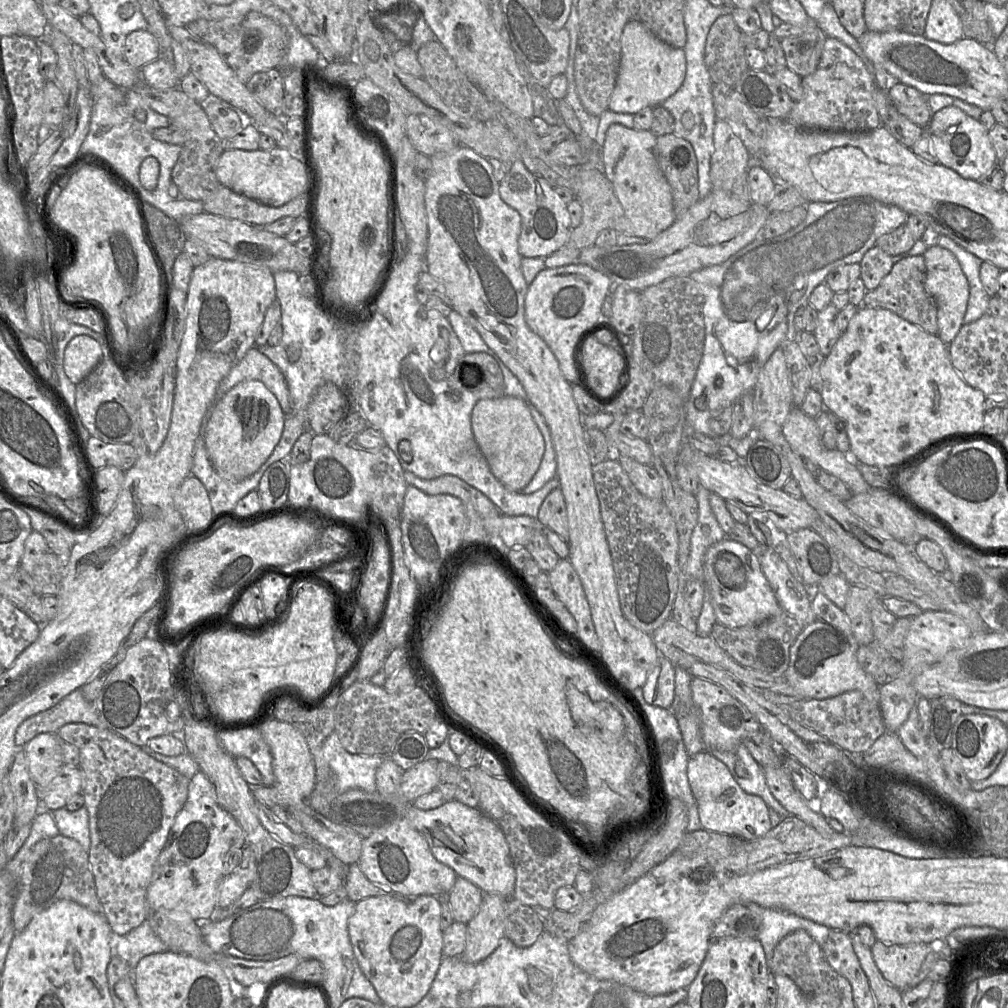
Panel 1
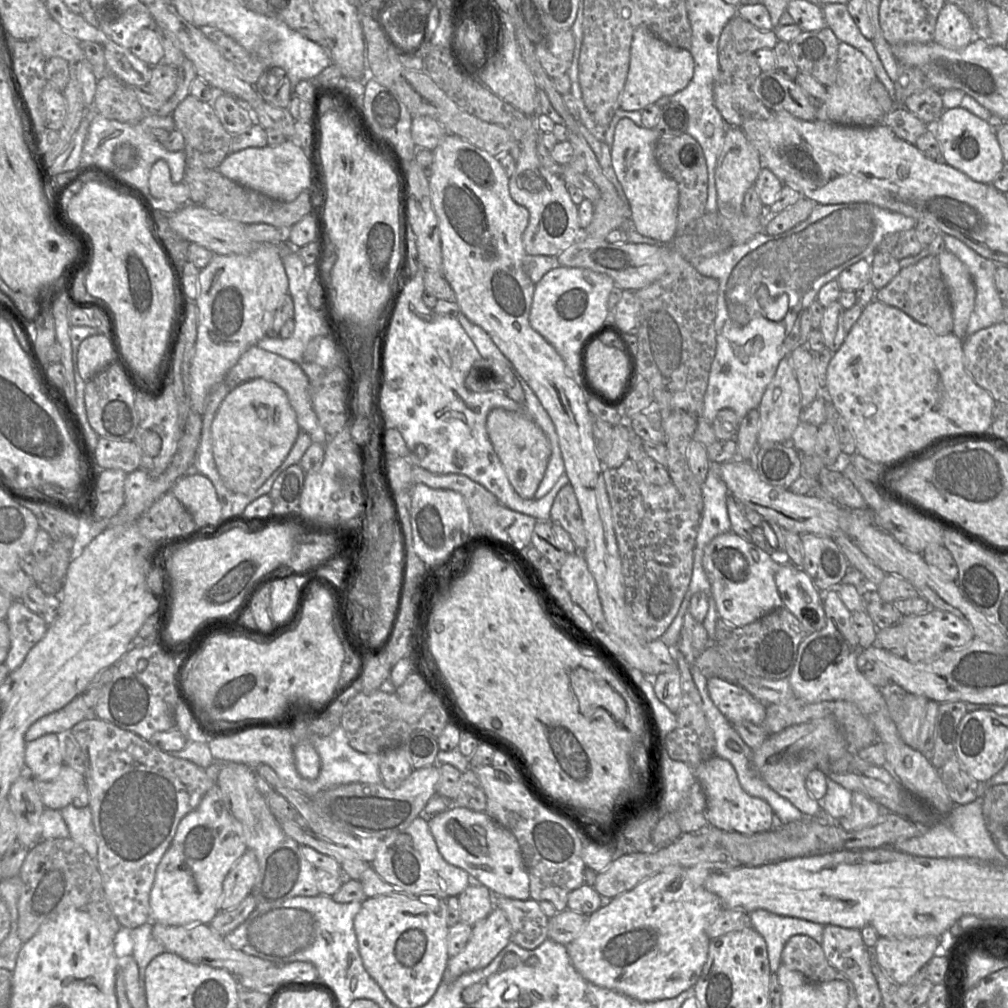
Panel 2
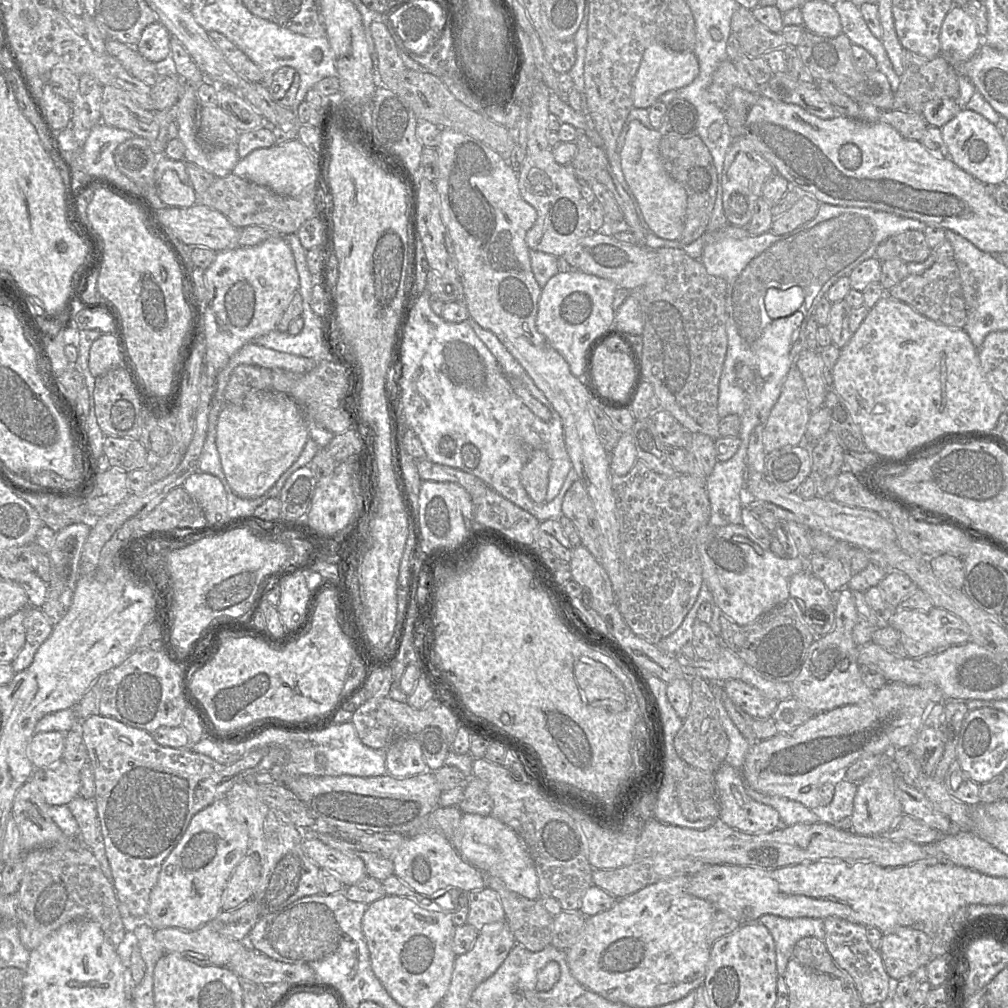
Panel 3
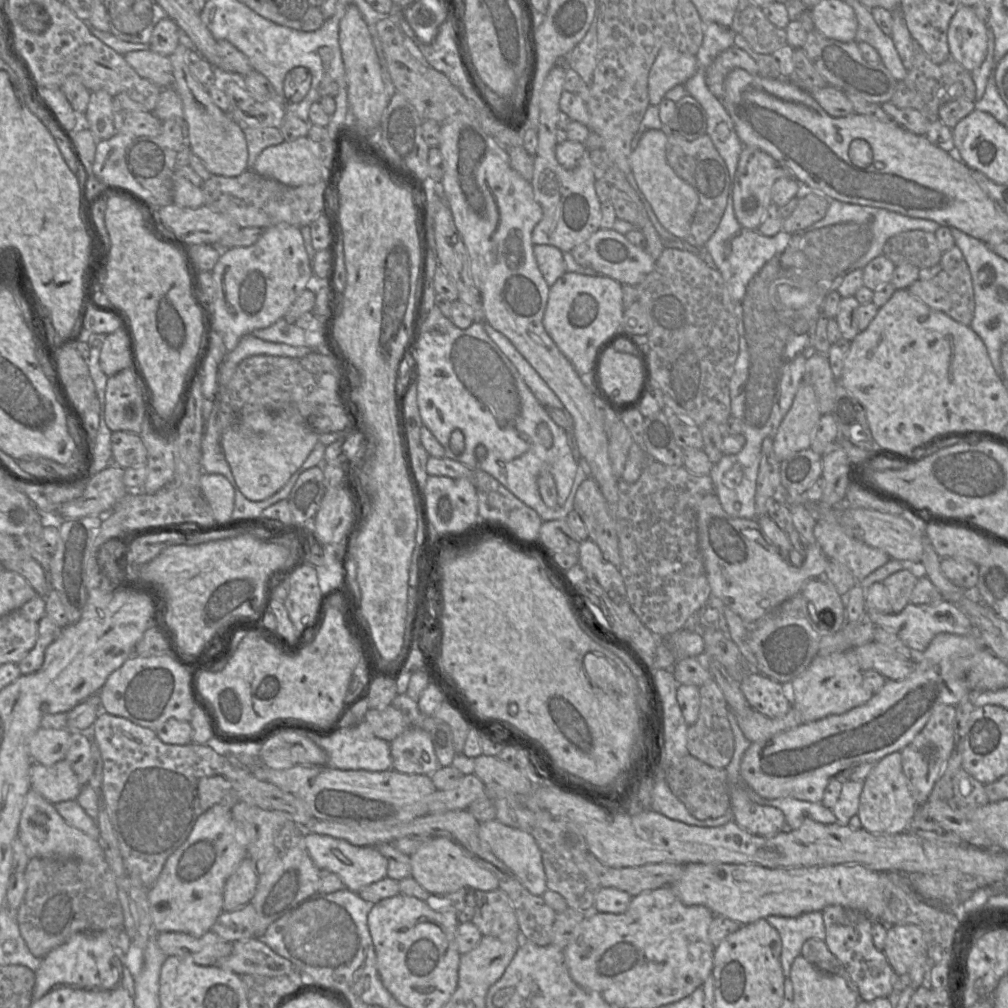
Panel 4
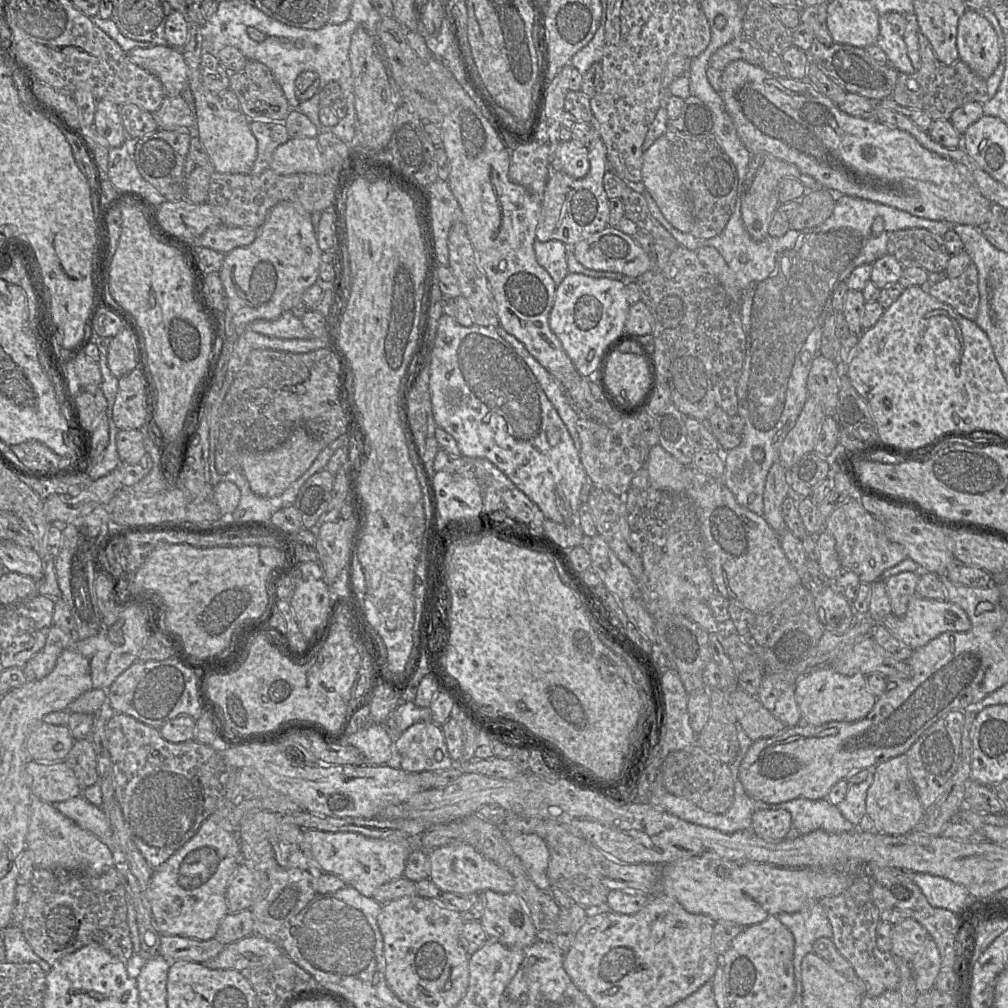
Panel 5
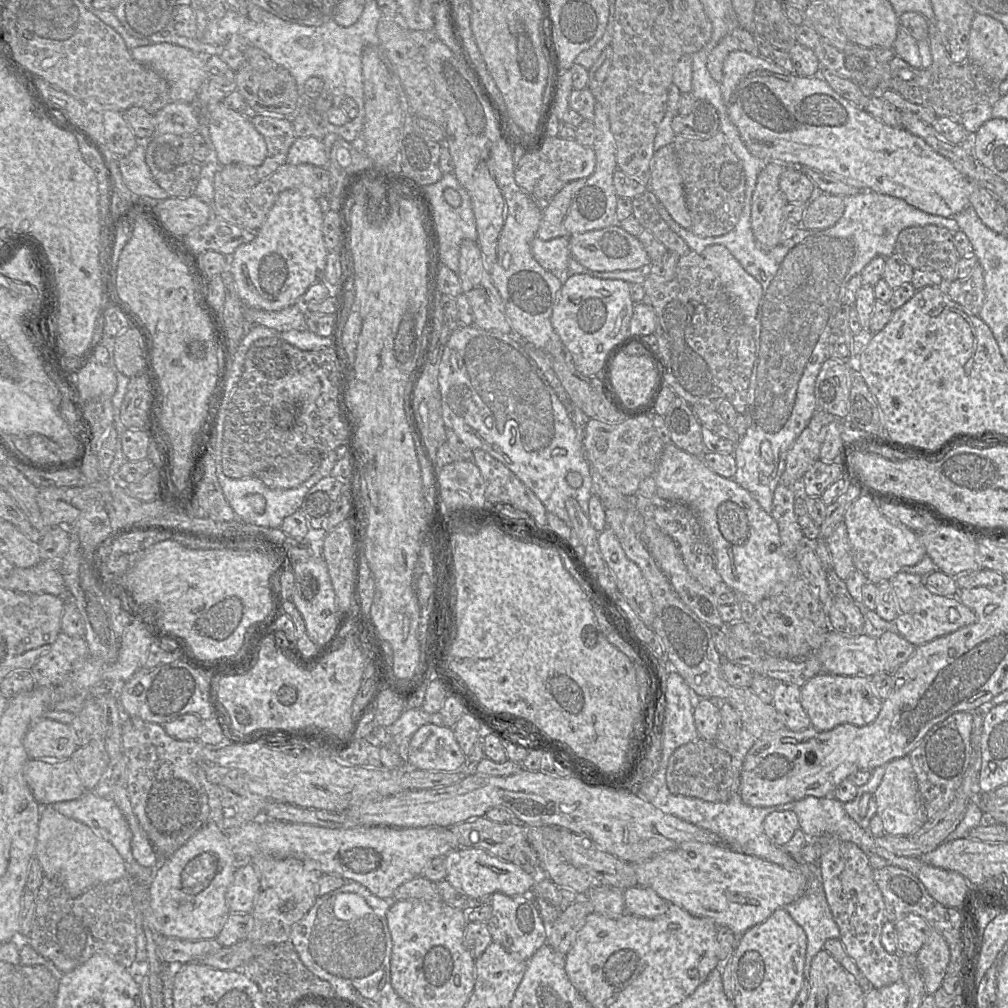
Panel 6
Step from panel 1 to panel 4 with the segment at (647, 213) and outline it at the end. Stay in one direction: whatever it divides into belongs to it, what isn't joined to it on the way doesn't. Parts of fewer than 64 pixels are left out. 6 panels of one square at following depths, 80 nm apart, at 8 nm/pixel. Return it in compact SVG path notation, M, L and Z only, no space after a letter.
M662 130L645 131L637 146L632 150L629 163L638 187L650 203L662 226L673 235L685 239L689 235L699 198L694 188L681 179L668 164L667 140L667 135Z

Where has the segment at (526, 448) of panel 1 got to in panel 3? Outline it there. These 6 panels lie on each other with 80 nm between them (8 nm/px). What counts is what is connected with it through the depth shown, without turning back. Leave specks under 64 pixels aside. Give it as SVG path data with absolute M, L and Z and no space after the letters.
M535 450L523 466L520 481L528 496L537 503L546 499L551 460L545 450Z

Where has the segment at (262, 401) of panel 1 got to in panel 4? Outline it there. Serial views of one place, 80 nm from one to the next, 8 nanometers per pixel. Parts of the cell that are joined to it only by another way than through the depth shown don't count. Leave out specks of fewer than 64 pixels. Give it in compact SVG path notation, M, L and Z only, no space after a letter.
M256 411L244 415L222 435L221 447L241 493L256 502L271 497L287 483L319 442L318 436L297 411Z

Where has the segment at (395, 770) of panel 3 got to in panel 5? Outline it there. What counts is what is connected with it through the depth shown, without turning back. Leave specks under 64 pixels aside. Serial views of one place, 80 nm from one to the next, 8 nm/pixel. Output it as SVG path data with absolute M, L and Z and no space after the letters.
M433 721L417 722L395 735L394 762L404 771L442 771L455 765L450 757L442 725Z

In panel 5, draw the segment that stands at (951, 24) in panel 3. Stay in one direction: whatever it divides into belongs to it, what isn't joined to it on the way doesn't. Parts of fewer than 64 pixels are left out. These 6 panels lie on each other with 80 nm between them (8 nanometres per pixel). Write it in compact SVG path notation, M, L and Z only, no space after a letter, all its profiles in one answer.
M967 9L960 17L956 45L959 60L985 80L1000 63L1002 50L997 33L979 12Z

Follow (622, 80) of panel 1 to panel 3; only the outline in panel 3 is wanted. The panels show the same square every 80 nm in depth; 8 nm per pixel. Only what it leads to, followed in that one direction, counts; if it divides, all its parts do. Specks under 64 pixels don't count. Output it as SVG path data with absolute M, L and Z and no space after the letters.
M653 43L643 53L636 75L632 80L634 108L646 108L657 102L663 94L688 86L699 74L699 63L693 52L674 51L660 43Z

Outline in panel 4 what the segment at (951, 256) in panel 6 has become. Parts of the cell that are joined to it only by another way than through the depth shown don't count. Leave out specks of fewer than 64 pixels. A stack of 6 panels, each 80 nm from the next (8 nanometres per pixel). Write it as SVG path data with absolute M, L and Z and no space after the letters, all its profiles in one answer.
M924 230L905 231L891 237L882 253L896 266L909 264L920 269L938 265L942 254L935 234Z

